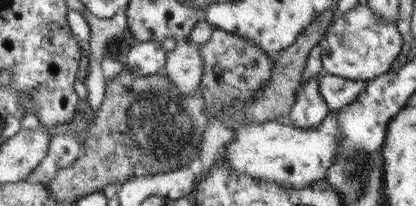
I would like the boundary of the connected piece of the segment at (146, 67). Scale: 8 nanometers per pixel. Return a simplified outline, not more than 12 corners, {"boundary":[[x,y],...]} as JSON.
{"boundary":[[159,42],[133,43],[123,61],[138,76],[160,73],[167,53]]}

